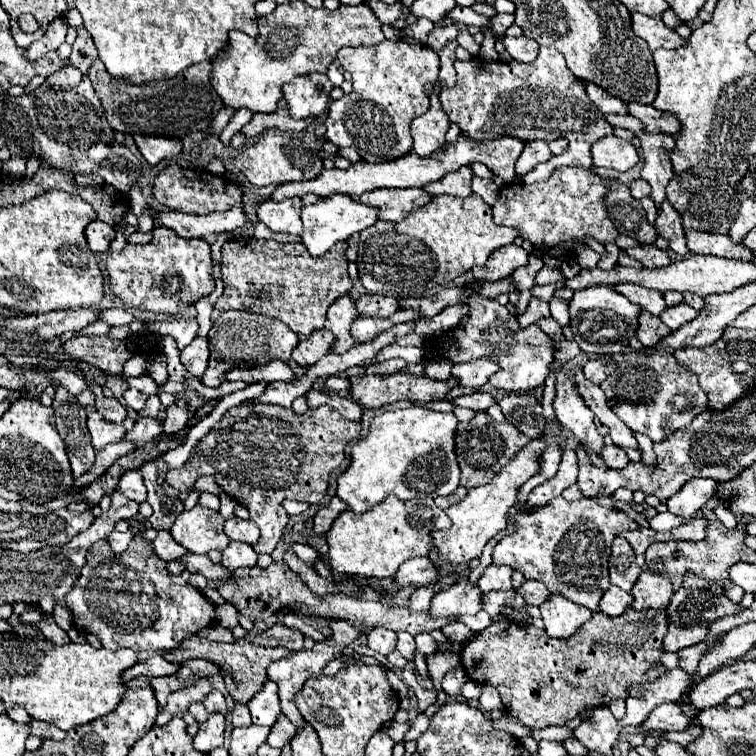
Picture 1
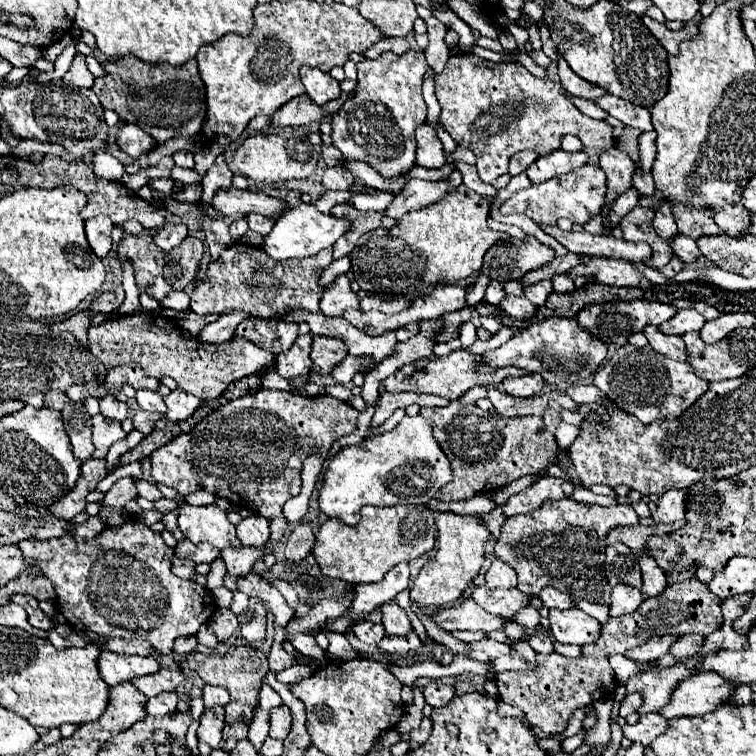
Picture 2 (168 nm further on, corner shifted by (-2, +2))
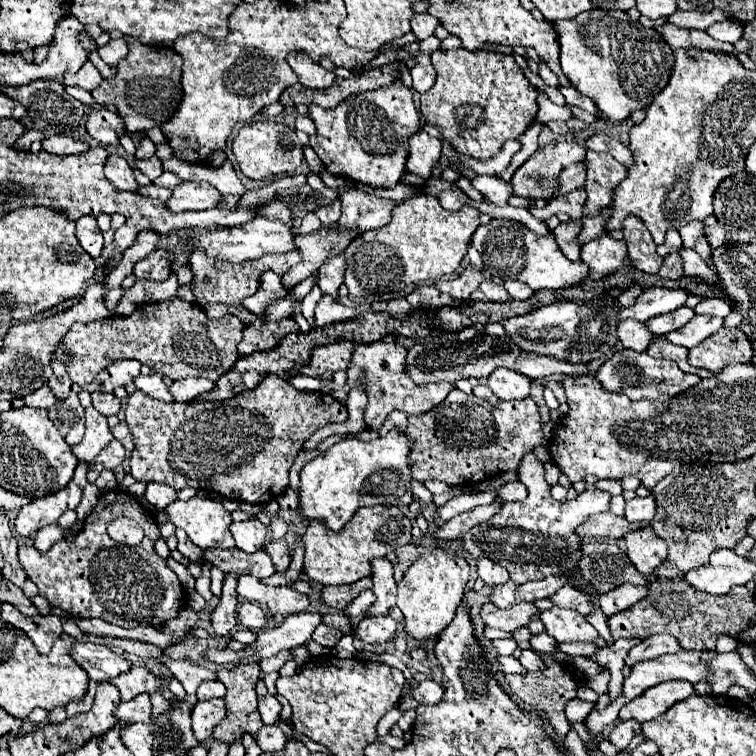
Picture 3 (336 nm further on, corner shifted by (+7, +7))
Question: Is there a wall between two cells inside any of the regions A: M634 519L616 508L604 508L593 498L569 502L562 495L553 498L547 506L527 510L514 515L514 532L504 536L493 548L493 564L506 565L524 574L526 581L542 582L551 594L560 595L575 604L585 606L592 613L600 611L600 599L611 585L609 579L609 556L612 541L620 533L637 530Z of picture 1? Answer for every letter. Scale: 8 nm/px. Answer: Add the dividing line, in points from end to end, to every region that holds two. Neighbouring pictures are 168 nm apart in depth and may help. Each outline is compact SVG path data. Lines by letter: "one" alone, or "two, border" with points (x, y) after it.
A: one

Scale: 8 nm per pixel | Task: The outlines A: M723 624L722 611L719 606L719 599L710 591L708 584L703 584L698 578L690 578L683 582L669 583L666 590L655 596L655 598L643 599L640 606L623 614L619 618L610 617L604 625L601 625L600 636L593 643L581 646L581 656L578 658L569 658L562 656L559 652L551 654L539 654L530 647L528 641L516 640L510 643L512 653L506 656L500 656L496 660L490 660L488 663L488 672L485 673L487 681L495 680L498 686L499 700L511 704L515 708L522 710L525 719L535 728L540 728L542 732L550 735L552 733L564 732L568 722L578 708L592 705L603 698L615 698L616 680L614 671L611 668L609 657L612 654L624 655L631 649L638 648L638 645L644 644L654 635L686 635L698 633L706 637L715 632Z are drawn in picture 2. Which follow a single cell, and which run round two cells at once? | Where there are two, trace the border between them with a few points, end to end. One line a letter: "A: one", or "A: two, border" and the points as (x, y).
A: two, border (536, 653), (536, 662), (532, 668), (503, 671), (496, 674), (494, 678)

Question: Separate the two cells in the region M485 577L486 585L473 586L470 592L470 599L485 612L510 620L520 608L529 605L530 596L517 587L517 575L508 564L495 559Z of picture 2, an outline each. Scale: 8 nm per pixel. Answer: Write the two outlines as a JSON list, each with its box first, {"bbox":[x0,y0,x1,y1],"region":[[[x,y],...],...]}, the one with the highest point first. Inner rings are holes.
[{"bbox":[485,559,517,589],"region":[[[500,559],[492,561],[490,568],[485,574],[487,588],[510,589],[517,587],[517,575],[511,566],[502,562]]]},{"bbox":[470,586,530,620],"region":[[[473,586],[470,599],[477,602],[485,612],[510,620],[520,608],[529,605],[530,596],[521,592],[518,587],[491,589],[486,586]]]}]

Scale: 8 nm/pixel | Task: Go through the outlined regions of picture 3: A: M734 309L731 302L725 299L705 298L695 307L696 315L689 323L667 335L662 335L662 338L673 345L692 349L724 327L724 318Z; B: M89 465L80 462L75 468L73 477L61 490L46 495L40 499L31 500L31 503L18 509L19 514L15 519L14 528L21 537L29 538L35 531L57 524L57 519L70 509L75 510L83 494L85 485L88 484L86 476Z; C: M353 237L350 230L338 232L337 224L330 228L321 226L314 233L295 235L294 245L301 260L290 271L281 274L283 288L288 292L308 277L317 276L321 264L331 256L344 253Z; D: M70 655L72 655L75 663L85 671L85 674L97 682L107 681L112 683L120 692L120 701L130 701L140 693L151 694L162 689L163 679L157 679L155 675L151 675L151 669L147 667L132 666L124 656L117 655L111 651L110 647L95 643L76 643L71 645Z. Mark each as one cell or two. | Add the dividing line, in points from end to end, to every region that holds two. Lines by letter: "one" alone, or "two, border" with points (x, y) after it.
A: two, border (696, 314), (706, 313), (723, 318)
B: one
C: one
D: two, border (131, 667), (119, 674), (107, 681)

